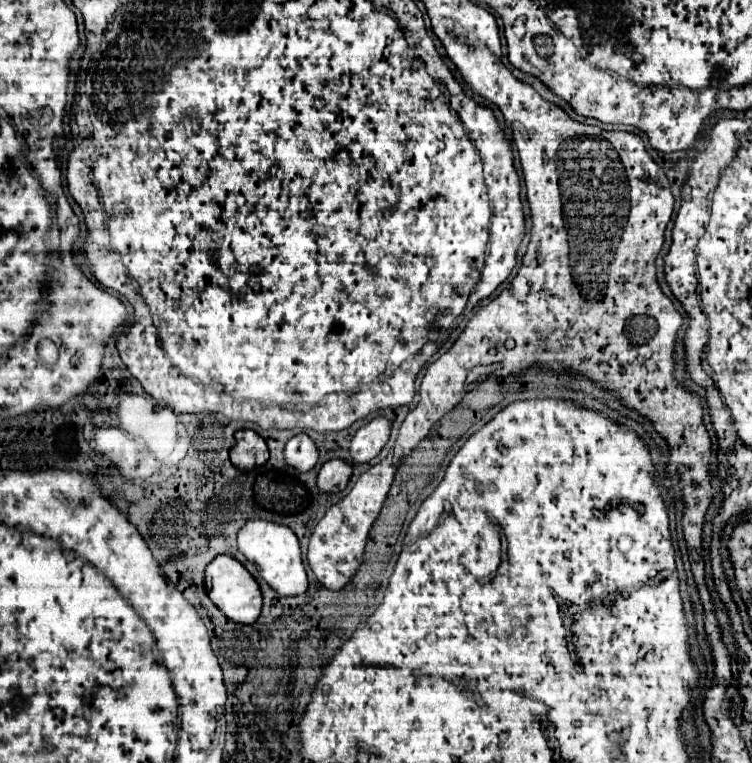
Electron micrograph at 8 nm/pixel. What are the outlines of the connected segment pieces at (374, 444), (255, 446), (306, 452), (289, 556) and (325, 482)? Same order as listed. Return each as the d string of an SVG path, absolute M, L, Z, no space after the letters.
M384 417L372 419L356 431L350 441L350 463L368 463L374 459L390 437L390 421Z
M242 429L236 431L234 439L236 443L230 449L230 461L234 463L234 467L242 471L252 471L256 467L262 467L268 461L266 441L258 433L250 429Z
M304 433L292 437L286 447L284 447L284 457L286 457L286 463L290 467L294 467L296 471L310 471L314 469L316 461L318 461L318 449L316 445L312 443L312 439Z
M248 521L240 531L238 531L238 551L244 553L248 561L252 561L262 579L280 595L280 597L294 597L302 595L308 589L308 579L306 571L302 565L302 553L296 535L284 527L284 525L274 525L268 521Z
M332 459L320 467L316 485L324 493L340 493L348 485L350 475L352 475L352 467L346 461Z

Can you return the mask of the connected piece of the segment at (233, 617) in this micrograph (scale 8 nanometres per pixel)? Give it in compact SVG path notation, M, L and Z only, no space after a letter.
M218 555L208 567L206 567L206 593L210 597L210 601L234 623L240 625L252 625L258 615L260 615L260 607L262 607L262 595L260 595L260 587L256 583L256 579L246 571L246 567L242 563L238 563L236 559L228 557L228 555Z

